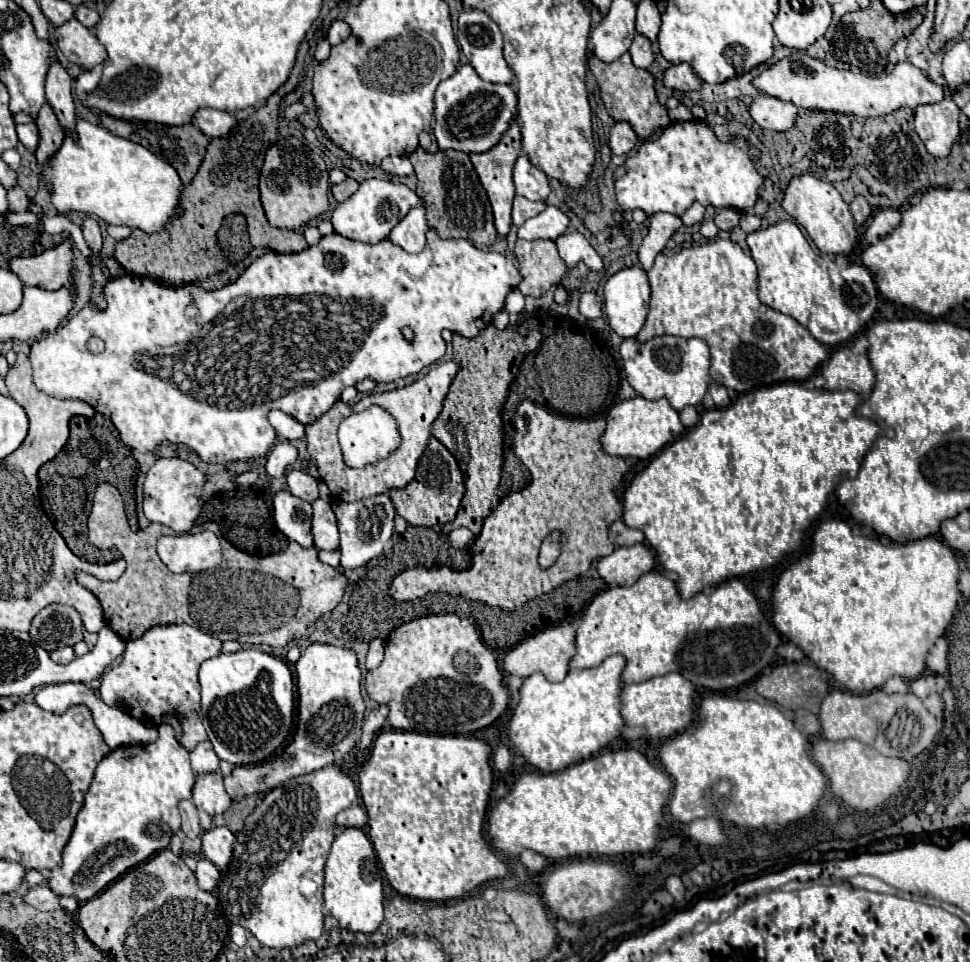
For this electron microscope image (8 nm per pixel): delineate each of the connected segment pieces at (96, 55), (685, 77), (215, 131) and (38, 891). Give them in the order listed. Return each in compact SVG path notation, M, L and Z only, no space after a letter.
M69 20L55 28L55 40L65 58L77 64L81 70L93 70L99 62L107 60L107 50L95 38L95 32L77 20Z
M673 64L671 68L665 70L665 78L663 84L673 88L673 90L681 90L681 92L693 92L693 90L701 90L703 80L691 70L691 66L683 64Z
M203 108L203 110L197 110L195 116L193 116L193 122L195 126L207 136L207 138L219 138L219 136L225 136L235 120L231 118L229 112L221 112L221 110L211 110L211 108Z
M39 884L39 886L31 888L29 894L25 896L25 902L39 910L61 910L59 896L47 884Z

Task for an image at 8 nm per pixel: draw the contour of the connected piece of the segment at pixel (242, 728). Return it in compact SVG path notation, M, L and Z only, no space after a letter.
M261 650L209 658L199 670L201 718L215 754L237 766L259 764L283 748L295 730L295 690L289 666Z

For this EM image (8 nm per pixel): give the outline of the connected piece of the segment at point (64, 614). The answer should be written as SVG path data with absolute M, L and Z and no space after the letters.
M51 604L33 618L29 636L47 652L53 652L63 646L75 646L83 640L83 632L83 622L73 606Z

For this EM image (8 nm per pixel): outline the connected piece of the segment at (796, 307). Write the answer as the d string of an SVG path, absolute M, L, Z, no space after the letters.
M795 222L771 224L747 236L751 256L759 268L759 300L797 320L815 340L837 346L853 338L877 310L877 286L865 266L839 268L833 260L817 254Z

